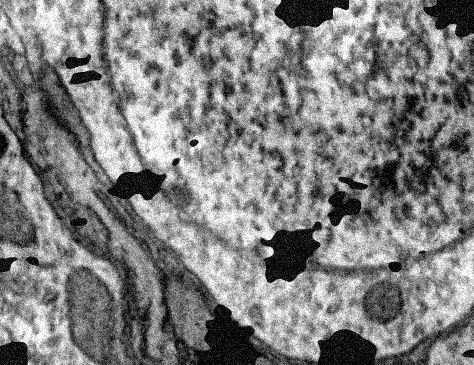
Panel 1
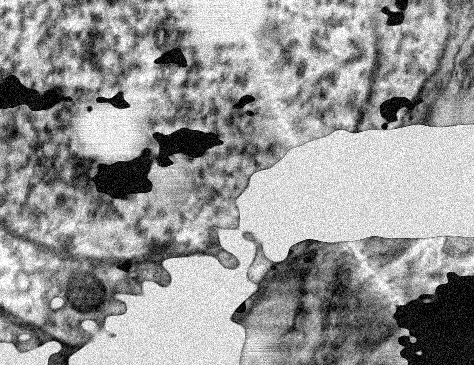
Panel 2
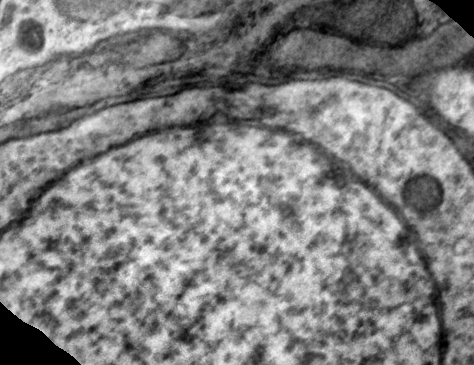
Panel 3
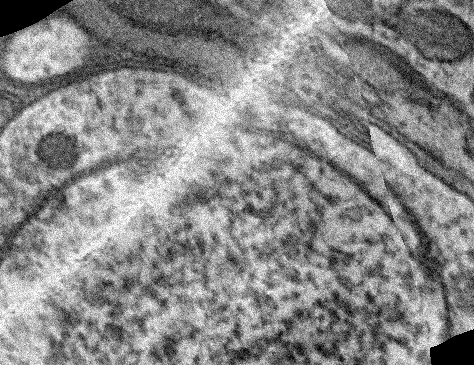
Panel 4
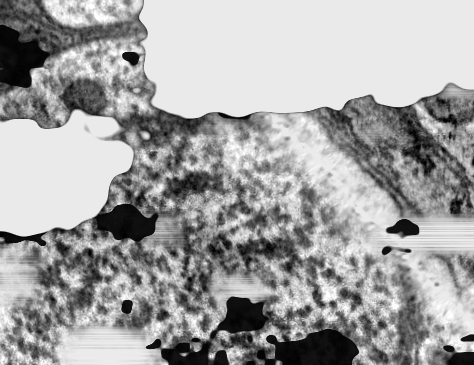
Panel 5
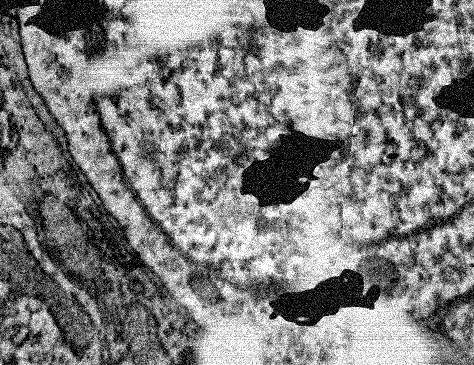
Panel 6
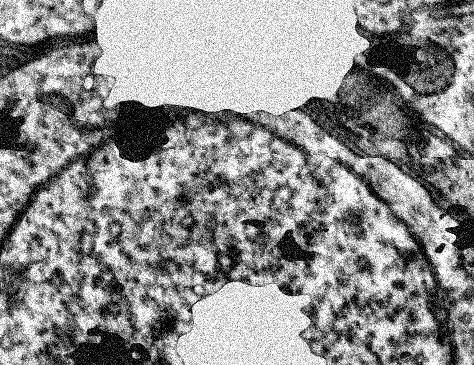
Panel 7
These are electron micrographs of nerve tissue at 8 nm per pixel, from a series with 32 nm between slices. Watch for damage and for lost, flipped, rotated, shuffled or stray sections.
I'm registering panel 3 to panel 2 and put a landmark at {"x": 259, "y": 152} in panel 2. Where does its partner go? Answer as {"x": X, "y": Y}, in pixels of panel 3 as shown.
{"x": 202, "y": 178}

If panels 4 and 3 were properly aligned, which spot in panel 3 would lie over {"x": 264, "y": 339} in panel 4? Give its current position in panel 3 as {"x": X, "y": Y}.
{"x": 171, "y": 314}

